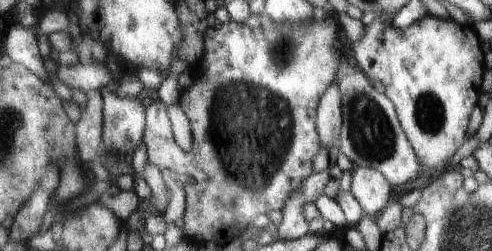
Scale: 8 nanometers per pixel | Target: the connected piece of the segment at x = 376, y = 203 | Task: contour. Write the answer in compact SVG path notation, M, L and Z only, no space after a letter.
M355 167L352 170L351 191L367 215L379 216L391 200L392 185L372 167Z

